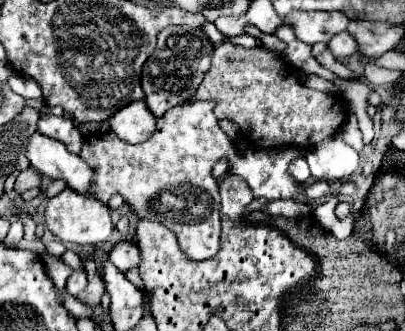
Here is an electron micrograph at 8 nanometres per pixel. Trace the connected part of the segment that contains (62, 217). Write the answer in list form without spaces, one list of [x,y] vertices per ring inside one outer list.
[[[65,188],[61,194],[47,200],[45,224],[47,224],[49,232],[53,236],[57,236],[59,240],[75,242],[75,244],[81,244],[81,246],[93,246],[93,244],[105,242],[115,228],[113,222],[111,222],[111,214],[109,214],[107,204],[103,204],[101,200],[91,198],[91,196],[81,196],[75,190],[69,190],[69,188]]]

